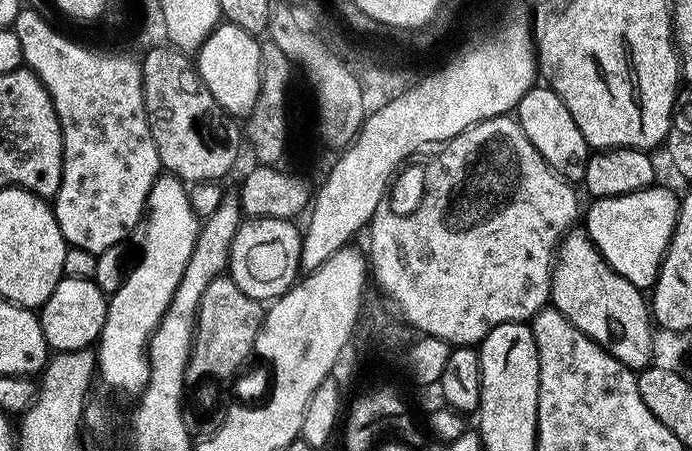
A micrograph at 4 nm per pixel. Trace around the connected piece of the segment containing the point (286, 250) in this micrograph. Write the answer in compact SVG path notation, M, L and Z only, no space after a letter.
M255 218L241 225L232 244L230 275L232 281L242 290L242 294L261 302L275 302L285 296L293 284L297 283L302 272L300 259L303 256L304 237L301 229L296 229L296 226L291 220L257 220Z

